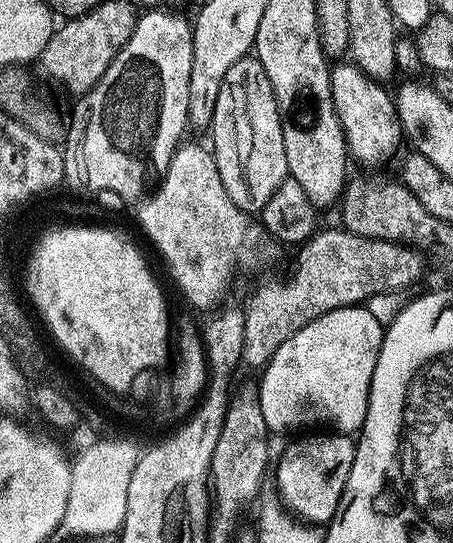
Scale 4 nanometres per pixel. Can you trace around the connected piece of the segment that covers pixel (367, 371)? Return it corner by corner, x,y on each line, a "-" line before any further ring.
358,305
343,306
326,312
318,316
318,320
291,334
276,349
268,365
263,367
261,374
264,375
258,378
262,416
269,431
300,430
304,422
325,422
328,425
325,427
349,436
363,430
368,411
370,384
383,346
384,332
385,327
369,310
363,305

